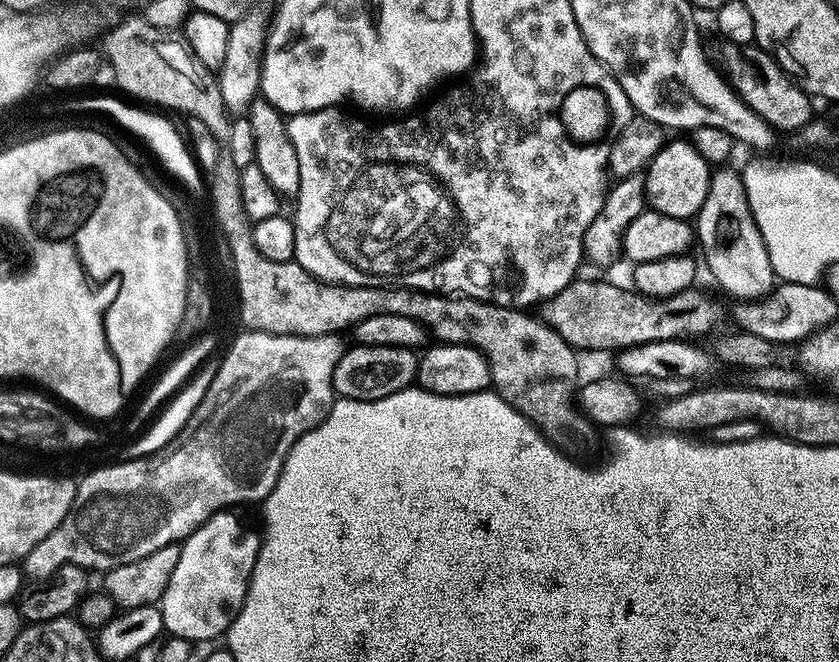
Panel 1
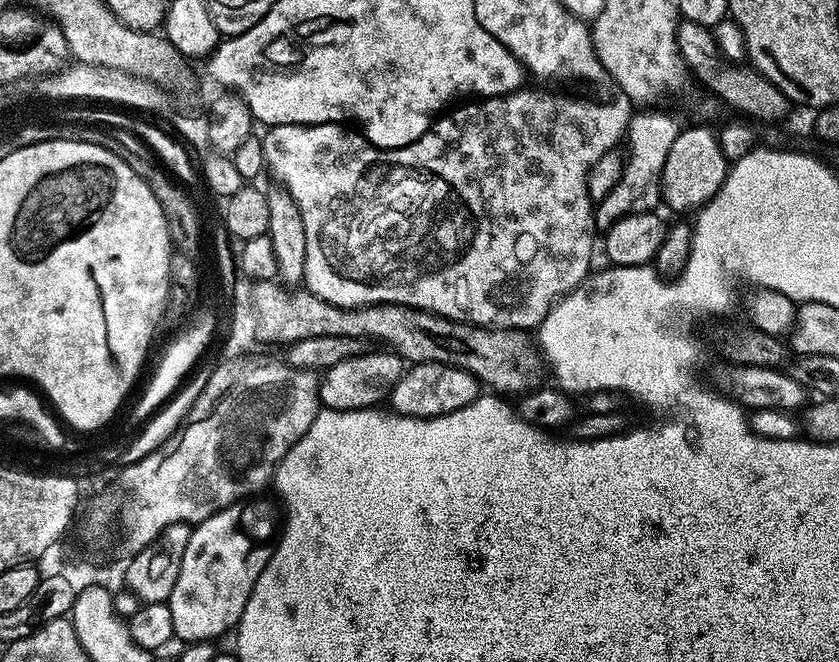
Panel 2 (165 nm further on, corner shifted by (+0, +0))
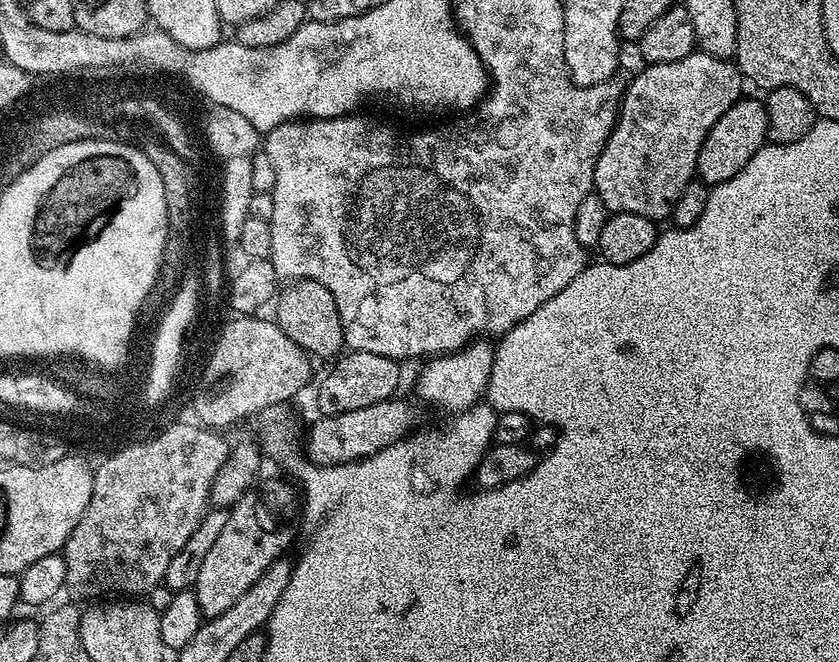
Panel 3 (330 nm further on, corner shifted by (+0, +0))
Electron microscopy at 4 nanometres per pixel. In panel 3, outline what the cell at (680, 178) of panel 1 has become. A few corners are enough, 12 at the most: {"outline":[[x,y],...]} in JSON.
{"outline":[[759,99],[737,100],[706,134],[696,176],[734,178],[764,147]]}

